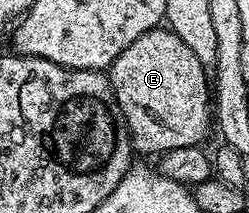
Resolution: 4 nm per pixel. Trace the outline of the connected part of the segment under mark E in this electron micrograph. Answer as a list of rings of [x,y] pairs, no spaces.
[[[147,30],[145,34],[138,36],[138,40],[134,40],[134,44],[130,44],[130,48],[126,48],[113,60],[106,73],[112,94],[128,126],[133,151],[137,155],[162,156],[167,150],[199,146],[205,141],[203,138],[208,134],[208,126],[210,130],[210,119],[214,114],[210,105],[210,74],[202,60],[198,60],[198,56],[194,56],[194,52],[190,52],[190,48],[182,44],[173,30]]]

